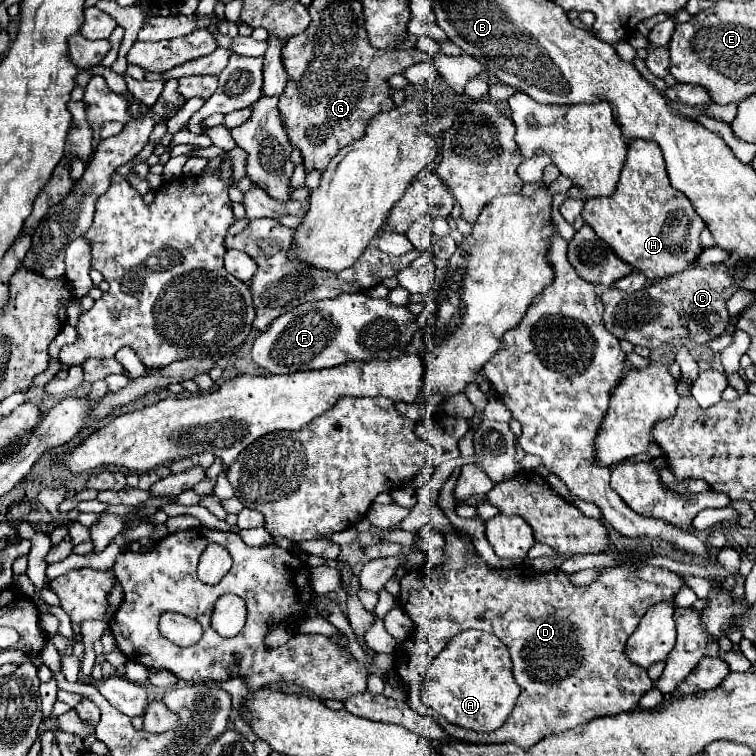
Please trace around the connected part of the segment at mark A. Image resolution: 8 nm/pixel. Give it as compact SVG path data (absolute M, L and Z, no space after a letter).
M462 631L458 633L432 661L428 675L422 683L422 701L450 723L458 727L490 733L506 723L520 687L512 675L512 659L506 645L486 631Z

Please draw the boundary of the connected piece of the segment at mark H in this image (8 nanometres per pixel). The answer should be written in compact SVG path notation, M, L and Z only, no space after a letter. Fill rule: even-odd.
M634 139L628 145L628 155L614 195L588 199L582 209L582 219L622 261L652 279L690 269L702 249L700 231L706 227L690 199L670 185L658 145L644 139Z

